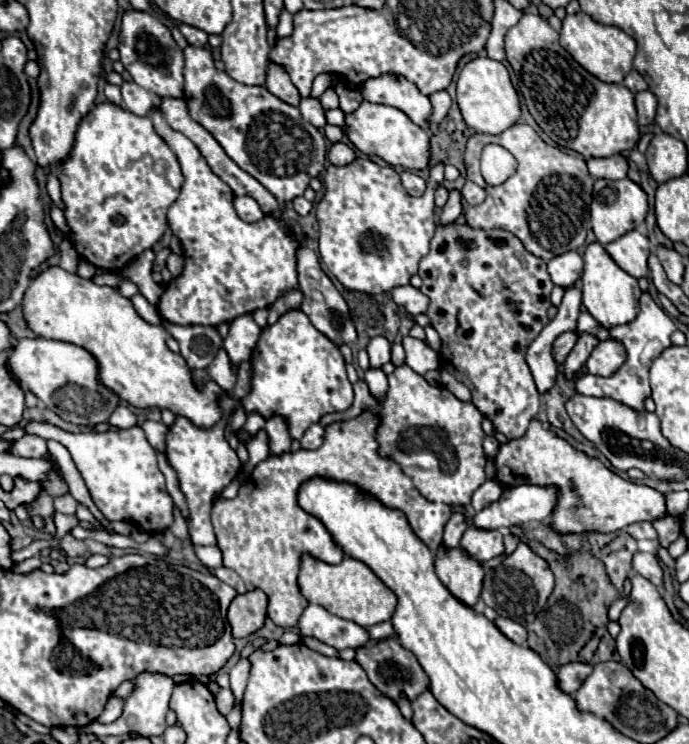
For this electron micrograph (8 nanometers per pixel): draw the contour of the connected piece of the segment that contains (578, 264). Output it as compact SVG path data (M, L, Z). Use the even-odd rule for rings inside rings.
M567 251L563 255L557 255L547 263L547 273L551 275L551 281L559 287L569 287L581 279L583 271L583 259L575 251Z

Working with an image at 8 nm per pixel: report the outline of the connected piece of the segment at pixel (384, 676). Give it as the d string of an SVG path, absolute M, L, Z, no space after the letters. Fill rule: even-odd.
M381 639L371 647L357 649L355 661L363 667L363 671L367 673L367 679L373 683L373 687L381 695L389 697L391 701L397 701L401 695L405 695L407 701L415 701L421 693L425 693L429 689L427 673L423 671L423 667L415 659L415 655L411 651L407 651L397 639Z

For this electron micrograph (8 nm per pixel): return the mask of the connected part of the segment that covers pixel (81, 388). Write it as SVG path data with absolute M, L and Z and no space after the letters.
M53 339L15 341L9 357L9 369L21 385L27 385L51 411L75 425L95 425L107 421L121 405L121 399L99 383L97 359L83 347Z

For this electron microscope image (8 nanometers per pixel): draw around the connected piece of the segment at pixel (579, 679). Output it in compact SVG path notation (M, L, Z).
M567 663L563 667L557 669L557 677L559 677L559 685L565 693L573 695L581 683L587 679L587 675L591 675L593 667L589 663Z

